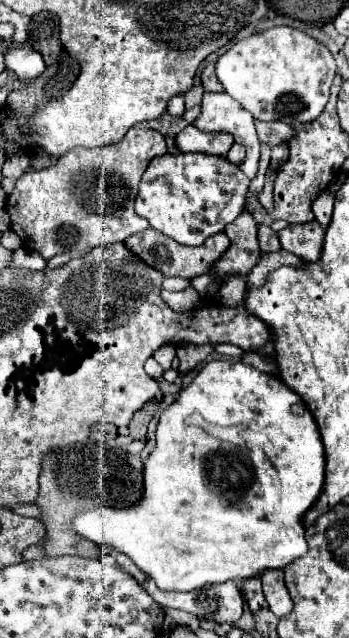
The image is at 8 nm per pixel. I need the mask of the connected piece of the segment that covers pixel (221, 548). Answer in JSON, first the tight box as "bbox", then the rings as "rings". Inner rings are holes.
{"bbox":[71,360,325,592],"rings":[[[215,360],[215,362],[205,364],[199,370],[199,374],[193,378],[193,382],[181,390],[179,398],[163,410],[163,414],[159,418],[159,426],[157,426],[157,446],[149,454],[149,458],[145,462],[145,470],[143,470],[141,502],[131,508],[105,508],[105,506],[101,506],[101,508],[83,510],[71,520],[71,530],[85,540],[91,540],[99,546],[111,546],[111,548],[115,548],[115,552],[129,556],[135,562],[135,566],[139,570],[143,570],[149,578],[153,578],[161,590],[191,592],[195,588],[203,588],[205,584],[223,584],[227,580],[247,580],[247,578],[263,574],[269,568],[285,568],[285,566],[293,564],[297,558],[305,558],[309,548],[307,548],[307,540],[305,540],[307,528],[305,528],[303,518],[319,500],[323,486],[325,486],[323,440],[321,440],[319,428],[315,424],[315,418],[311,416],[311,412],[307,410],[303,400],[299,400],[299,394],[295,394],[291,388],[287,388],[279,378],[267,376],[251,366],[245,366],[243,362],[233,364],[227,360]],[[209,430],[239,430],[239,440],[225,442],[225,440],[209,434]]]}

